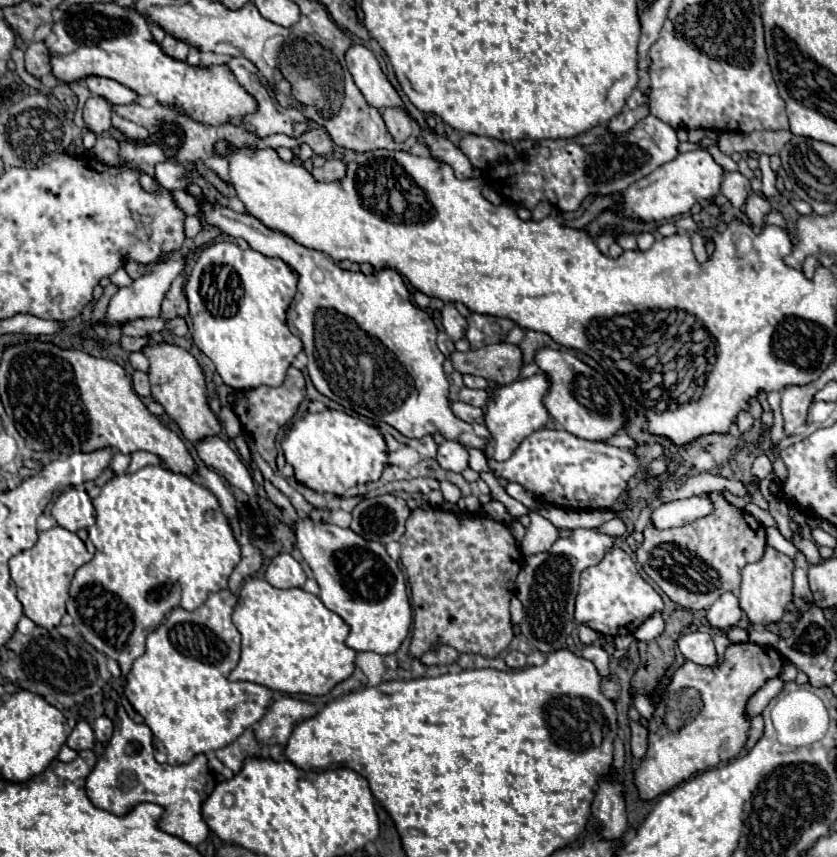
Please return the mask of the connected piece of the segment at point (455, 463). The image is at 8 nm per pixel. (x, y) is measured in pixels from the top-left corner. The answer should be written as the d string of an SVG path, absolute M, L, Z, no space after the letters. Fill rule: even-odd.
M444 441L438 447L436 461L446 471L462 473L468 467L468 451L460 443L456 443L456 441Z

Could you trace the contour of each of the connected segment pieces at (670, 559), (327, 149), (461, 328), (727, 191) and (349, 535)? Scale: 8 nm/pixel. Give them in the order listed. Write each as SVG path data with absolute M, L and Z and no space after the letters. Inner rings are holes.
M720 491L708 495L714 505L708 517L674 529L656 529L648 523L644 541L636 551L638 563L658 587L674 603L692 611L708 609L726 591L738 591L740 571L746 563L758 561L766 547L766 531L750 513L730 505Z
M312 127L302 135L302 139L312 147L316 155L332 155L332 139L322 127Z
M452 303L444 305L444 309L442 309L442 325L444 325L444 331L448 333L448 337L452 341L462 339L464 333L466 333L466 329L468 329L466 317L462 317Z
M724 171L720 195L724 195L736 209L740 209L750 195L750 181L738 171Z
M300 517L294 523L294 533L296 547L320 585L318 597L330 611L338 613L350 625L346 645L354 651L374 651L378 655L394 653L410 631L412 611L404 575L398 563L390 559L384 545L378 541L366 541L352 533L352 529L312 521L310 517Z

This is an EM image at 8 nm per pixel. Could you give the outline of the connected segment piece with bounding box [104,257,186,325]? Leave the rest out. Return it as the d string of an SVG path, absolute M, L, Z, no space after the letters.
M166 257L166 259L150 265L148 271L142 277L132 281L132 285L122 287L112 297L104 325L124 325L128 321L142 319L142 317L160 317L160 303L162 303L162 299L168 293L170 283L184 271L184 267L186 267L186 259L184 257Z

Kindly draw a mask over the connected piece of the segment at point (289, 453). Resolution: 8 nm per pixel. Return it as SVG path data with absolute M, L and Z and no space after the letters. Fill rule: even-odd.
M330 409L310 413L296 421L282 441L282 451L286 463L294 467L294 477L316 493L344 495L346 489L356 487L358 483L378 481L388 463L386 443L376 427L350 417L344 411Z

